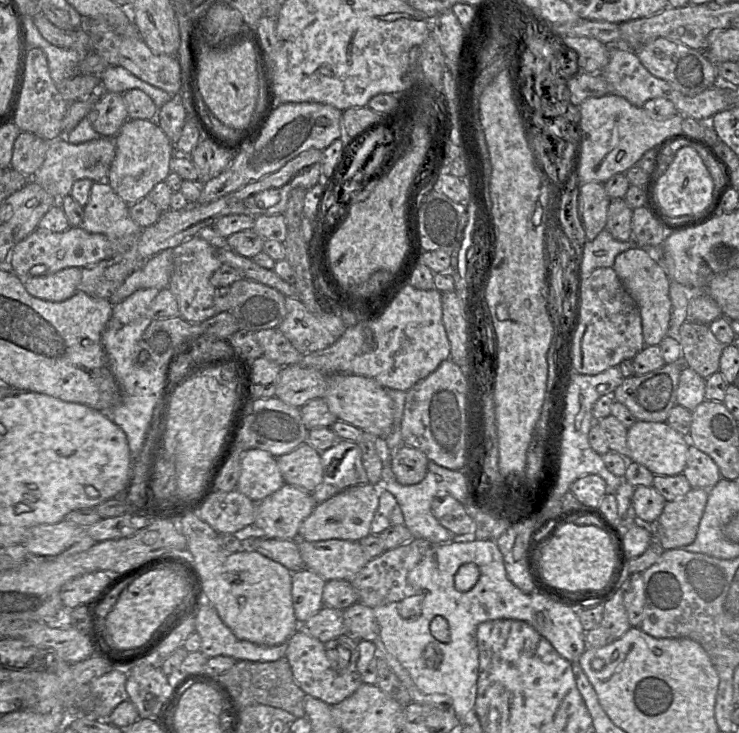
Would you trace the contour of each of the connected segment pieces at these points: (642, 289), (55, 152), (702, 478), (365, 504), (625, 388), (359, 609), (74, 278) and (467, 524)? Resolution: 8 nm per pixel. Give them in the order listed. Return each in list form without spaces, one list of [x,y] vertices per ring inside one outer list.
[[[633,247],[618,254],[615,258],[613,269],[639,308],[645,345],[659,345],[669,333],[672,310],[669,293],[670,279],[666,272],[641,247]]]
[[[64,135],[48,142],[45,160],[42,166],[34,173],[32,177],[28,177],[27,182],[33,180],[41,185],[56,200],[62,199],[70,195],[73,183],[79,179],[90,179],[93,182],[100,181],[107,177],[110,165],[115,158],[116,145],[114,137],[99,137],[80,144],[70,144],[64,139]]]
[[[693,445],[687,451],[686,466],[682,472],[691,488],[710,489],[722,478],[715,462]]]
[[[364,484],[345,489],[328,500],[318,504],[299,527],[298,538],[308,542],[331,539],[359,542],[370,535],[371,522],[379,506],[381,487]]]
[[[682,358],[647,374],[624,378],[623,383],[613,392],[613,400],[626,406],[637,421],[666,422],[670,410],[677,405],[678,382],[685,366]]]
[[[356,602],[343,610],[347,632],[357,640],[374,641],[380,634],[374,610],[361,602]]]
[[[68,267],[46,276],[18,278],[31,296],[61,302],[77,292],[82,279],[82,268]]]
[[[438,496],[431,503],[431,510],[437,521],[455,534],[453,541],[460,541],[472,536],[475,522],[466,512],[465,507],[452,496]]]

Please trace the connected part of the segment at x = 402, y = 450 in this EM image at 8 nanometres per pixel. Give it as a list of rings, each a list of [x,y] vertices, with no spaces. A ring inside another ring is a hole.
[[[401,445],[392,454],[391,469],[401,485],[416,485],[420,483],[427,474],[429,459],[419,449]]]

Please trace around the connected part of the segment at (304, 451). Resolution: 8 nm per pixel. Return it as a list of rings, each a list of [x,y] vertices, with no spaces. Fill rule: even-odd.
[[[306,442],[277,458],[286,484],[313,493],[323,481],[321,453]]]

